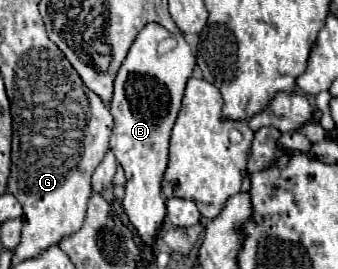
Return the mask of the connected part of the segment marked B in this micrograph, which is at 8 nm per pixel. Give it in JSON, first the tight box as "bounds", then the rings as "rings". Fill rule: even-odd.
{"bounds":[110,23,195,243],"rings":[[[148,23],[138,33],[136,41],[132,43],[132,47],[116,75],[116,81],[114,81],[114,97],[112,97],[112,105],[110,105],[110,113],[114,117],[114,131],[112,131],[112,139],[110,139],[110,149],[116,155],[116,161],[126,171],[128,181],[126,181],[126,195],[124,195],[122,203],[124,203],[128,219],[132,221],[132,225],[136,227],[136,231],[140,233],[144,243],[152,243],[152,239],[156,237],[158,227],[162,225],[164,215],[166,215],[166,203],[160,193],[160,181],[162,181],[162,175],[168,165],[168,139],[170,139],[170,131],[174,127],[176,115],[180,111],[184,85],[190,79],[195,67],[195,54],[182,34],[174,36],[174,33],[166,31],[162,25]],[[170,37],[176,38],[176,47],[170,51],[162,51],[160,43]]]}

